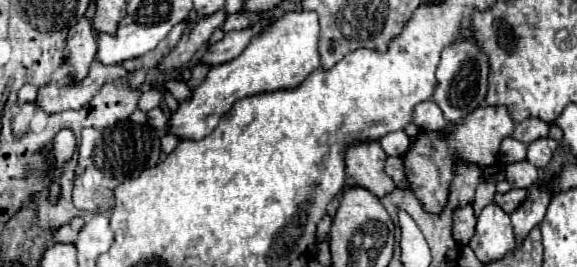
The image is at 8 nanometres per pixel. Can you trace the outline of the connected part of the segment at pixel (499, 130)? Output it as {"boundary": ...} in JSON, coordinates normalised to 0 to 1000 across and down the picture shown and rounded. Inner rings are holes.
{"boundary":[[[832,397],[818,427],[811,427],[801,464],[780,464],[766,494],[728,494],[721,539],[707,554],[700,592],[707,689],[724,727],[735,779],[742,794],[763,794],[769,779],[776,749],[776,697],[787,659],[787,622],[780,607],[780,584],[787,569],[811,607],[825,607],[835,622],[860,614],[867,532],[887,502],[887,479],[891,457],[873,397]]]}

